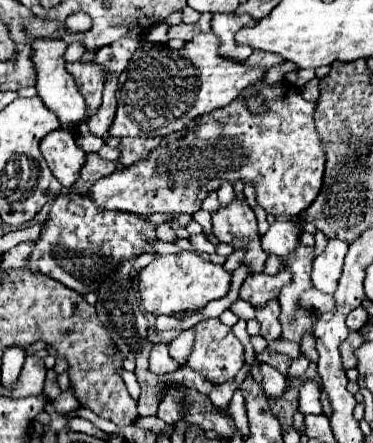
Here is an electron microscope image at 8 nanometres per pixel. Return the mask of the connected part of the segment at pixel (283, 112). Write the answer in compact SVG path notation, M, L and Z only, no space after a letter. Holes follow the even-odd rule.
M259 79L243 89L227 107L201 115L197 125L185 131L175 143L159 145L131 167L125 167L107 179L99 179L89 191L89 197L99 203L99 207L139 215L193 215L201 209L203 199L211 191L219 191L223 181L229 181L231 185L241 181L243 185L255 187L255 197L267 213L299 215L313 203L323 181L323 145L319 143L319 135L315 135L313 113L315 103L305 101L299 87L293 83L283 79L269 85ZM253 93L263 95L269 113L255 117L245 109L245 99Z

